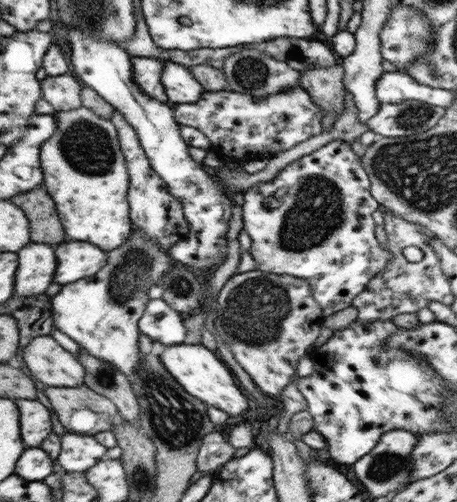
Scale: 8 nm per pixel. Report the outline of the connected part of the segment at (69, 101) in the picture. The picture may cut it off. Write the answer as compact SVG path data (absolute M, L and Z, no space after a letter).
M71 73L50 76L41 81L42 99L55 108L55 112L72 110L81 106L81 90L83 89Z

